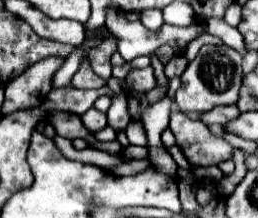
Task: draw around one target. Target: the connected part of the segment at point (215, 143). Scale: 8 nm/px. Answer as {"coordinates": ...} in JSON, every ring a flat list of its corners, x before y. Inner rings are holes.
{"coordinates":[[181,111,171,115,169,129,189,163,195,167,219,165,233,157,233,147,225,139,215,137,199,119,189,119,189,115]]}

